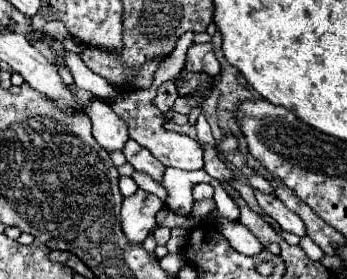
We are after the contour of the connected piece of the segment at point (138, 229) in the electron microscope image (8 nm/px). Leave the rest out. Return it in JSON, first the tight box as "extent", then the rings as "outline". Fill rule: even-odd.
{"extent":[121,190,163,244],"outline":[[[137,190],[133,196],[125,198],[121,208],[121,226],[127,242],[143,244],[147,232],[155,226],[155,214],[161,208],[163,200],[145,190]]]}

